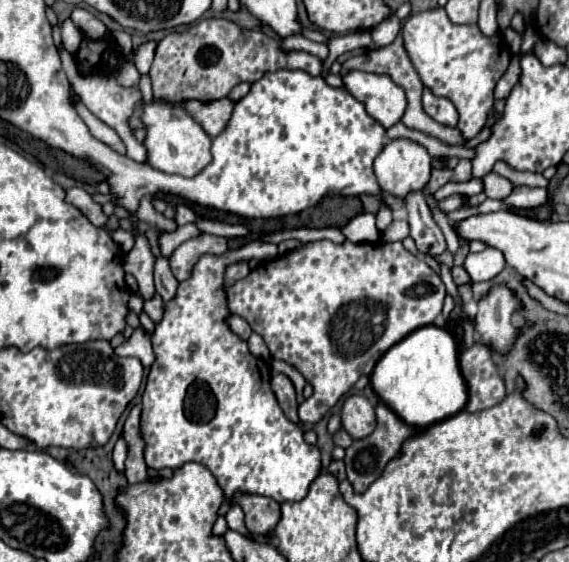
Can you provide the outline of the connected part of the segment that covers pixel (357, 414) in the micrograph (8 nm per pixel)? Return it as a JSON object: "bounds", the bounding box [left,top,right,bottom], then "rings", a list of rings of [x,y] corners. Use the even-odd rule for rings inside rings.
{"bounds":[341,395,375,439],"rings":[[[351,395],[341,409],[341,423],[351,439],[363,439],[375,431],[375,407],[363,395]]]}

